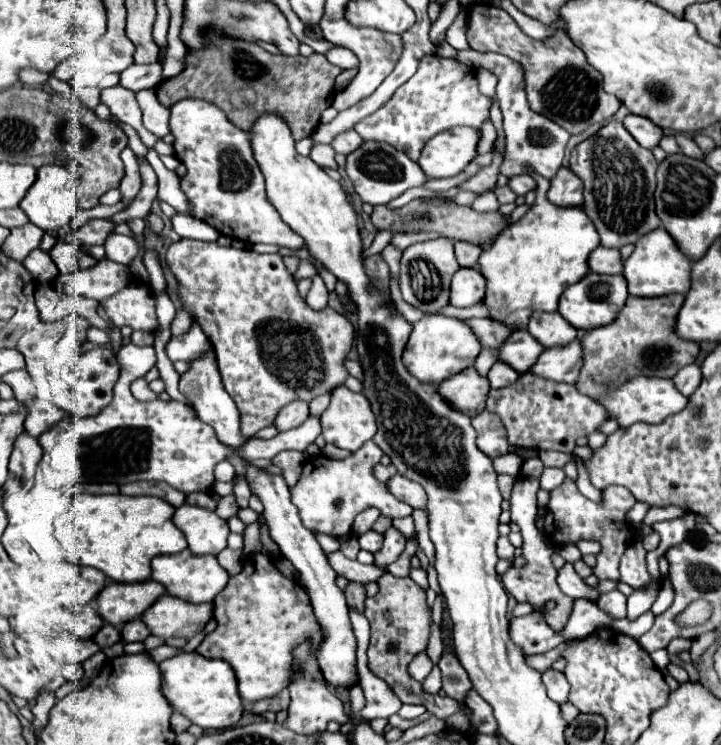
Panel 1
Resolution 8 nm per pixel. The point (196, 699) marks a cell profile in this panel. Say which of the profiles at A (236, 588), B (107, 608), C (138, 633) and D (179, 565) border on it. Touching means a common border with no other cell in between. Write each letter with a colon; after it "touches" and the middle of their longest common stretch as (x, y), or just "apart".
A: touches (230, 666)
B: apart
C: apart
D: apart

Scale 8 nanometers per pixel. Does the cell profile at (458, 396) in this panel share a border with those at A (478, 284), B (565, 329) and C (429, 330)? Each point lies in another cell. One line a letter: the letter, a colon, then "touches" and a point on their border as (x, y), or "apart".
A: apart
B: apart
C: touches (455, 373)

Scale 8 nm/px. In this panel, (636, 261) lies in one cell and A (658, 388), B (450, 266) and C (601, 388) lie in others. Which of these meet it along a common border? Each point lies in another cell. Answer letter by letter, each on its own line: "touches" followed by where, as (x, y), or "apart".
A: apart
B: apart
C: touches (656, 296)

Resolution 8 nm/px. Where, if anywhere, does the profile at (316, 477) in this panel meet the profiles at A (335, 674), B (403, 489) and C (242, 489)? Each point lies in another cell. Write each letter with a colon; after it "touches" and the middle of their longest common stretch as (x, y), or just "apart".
A: touches (298, 513)
B: touches (397, 496)
C: apart

